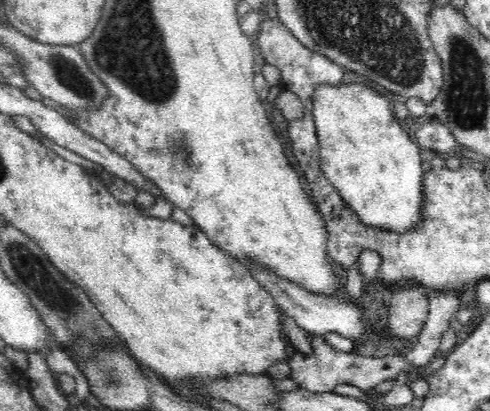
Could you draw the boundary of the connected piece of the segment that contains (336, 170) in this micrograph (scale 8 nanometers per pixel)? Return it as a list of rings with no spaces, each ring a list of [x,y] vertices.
[[[353,81],[337,86],[323,83],[313,91],[313,114],[319,144],[321,170],[333,184],[341,199],[359,216],[359,222],[402,233],[414,229],[421,221],[423,169],[417,143],[409,139],[399,125],[391,101],[371,87]]]

